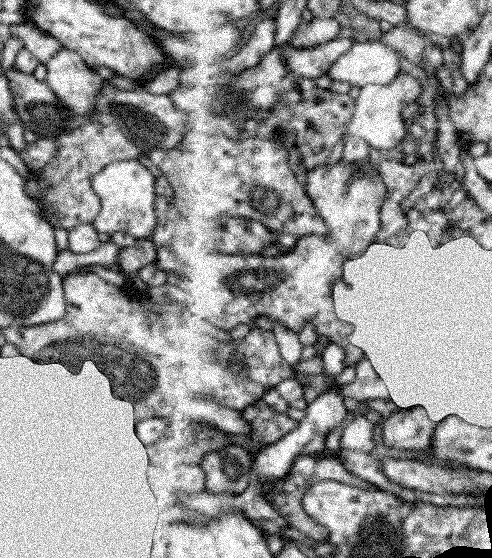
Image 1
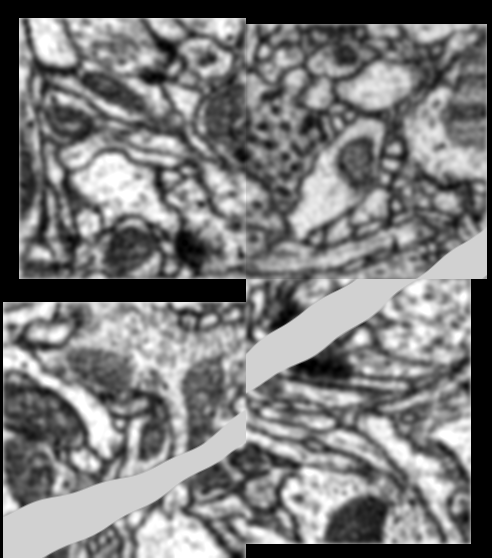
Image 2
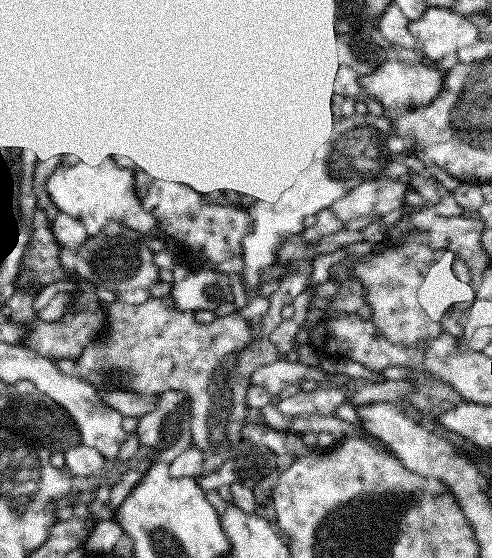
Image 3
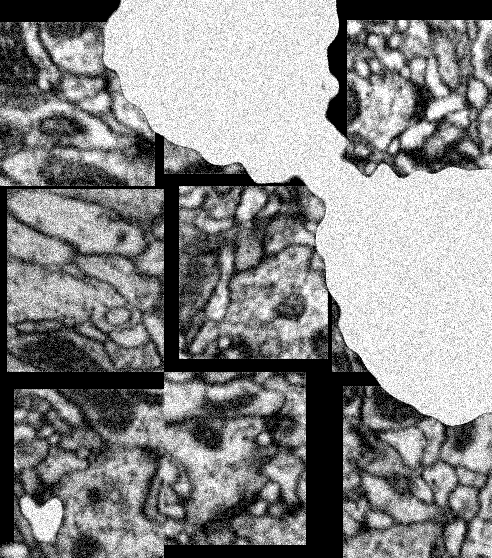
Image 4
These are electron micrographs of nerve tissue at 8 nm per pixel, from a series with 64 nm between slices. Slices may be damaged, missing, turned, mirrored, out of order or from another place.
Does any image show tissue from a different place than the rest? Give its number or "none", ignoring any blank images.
4

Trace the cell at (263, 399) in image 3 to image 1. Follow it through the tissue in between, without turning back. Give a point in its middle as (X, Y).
(290, 390)

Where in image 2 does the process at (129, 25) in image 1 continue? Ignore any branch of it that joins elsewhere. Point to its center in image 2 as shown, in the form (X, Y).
(111, 35)

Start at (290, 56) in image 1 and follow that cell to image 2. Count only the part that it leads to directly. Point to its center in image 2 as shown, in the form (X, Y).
(318, 97)

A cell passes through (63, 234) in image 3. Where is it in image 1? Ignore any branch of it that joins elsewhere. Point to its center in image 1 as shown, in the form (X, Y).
(84, 239)

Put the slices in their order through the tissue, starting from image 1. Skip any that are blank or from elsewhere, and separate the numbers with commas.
1, 2, 3

